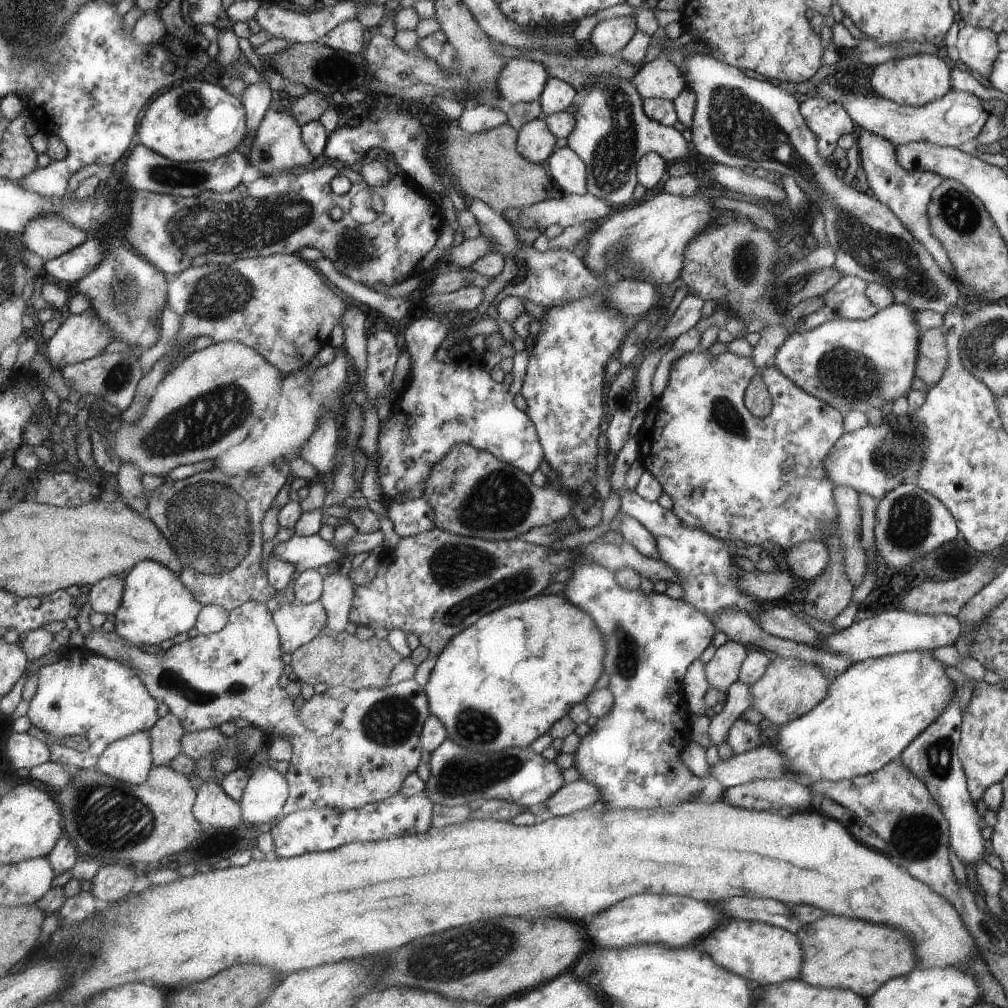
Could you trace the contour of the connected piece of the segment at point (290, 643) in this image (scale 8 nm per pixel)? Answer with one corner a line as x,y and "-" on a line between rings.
294,598
290,604
285,602
284,605
274,610
272,619
279,631
281,650
289,654
302,644
309,642
326,626
326,612
319,601
304,603

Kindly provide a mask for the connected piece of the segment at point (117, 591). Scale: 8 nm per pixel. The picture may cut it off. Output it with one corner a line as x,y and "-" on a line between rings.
118,575
104,578
90,588
88,596
90,608
112,619
123,602
125,587
126,579
123,580

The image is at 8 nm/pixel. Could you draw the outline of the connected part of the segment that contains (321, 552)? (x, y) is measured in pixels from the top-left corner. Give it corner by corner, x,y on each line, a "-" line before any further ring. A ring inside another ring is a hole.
317,533
306,537
294,534
285,541
275,542
271,554
280,561
292,564
297,572
315,569
321,564
331,566
339,558
347,557
322,540

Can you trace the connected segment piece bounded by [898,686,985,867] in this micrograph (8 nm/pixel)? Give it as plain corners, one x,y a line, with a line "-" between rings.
956,686
956,692
944,712
899,754
898,759
902,765
907,765
910,773
925,785
939,805
943,816
948,820
949,848
954,850
963,866
967,862
974,867
976,860
985,854
984,840
981,838
981,830
978,825
980,816
977,816
975,804
967,792
966,778
957,754
960,737
958,728
962,719
958,697
959,687

